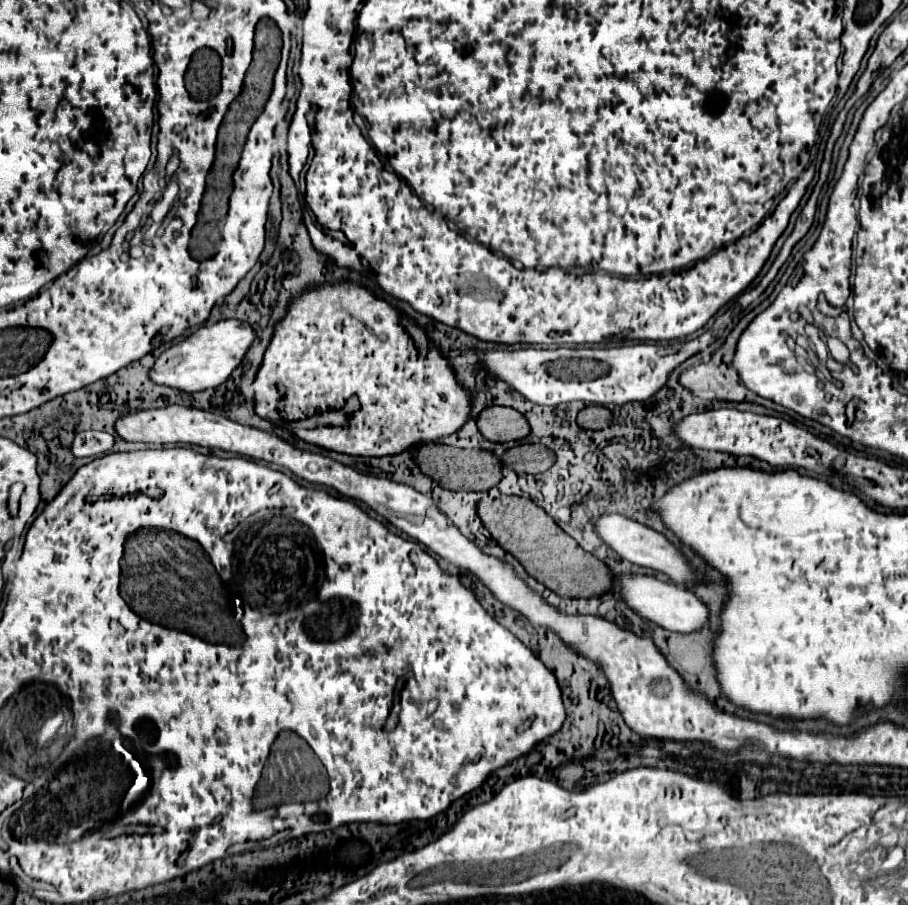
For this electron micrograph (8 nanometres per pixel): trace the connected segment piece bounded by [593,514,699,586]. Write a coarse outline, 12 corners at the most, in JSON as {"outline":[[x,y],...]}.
{"outline":[[621,514],[593,530],[631,564],[683,586],[699,576],[659,532]]}

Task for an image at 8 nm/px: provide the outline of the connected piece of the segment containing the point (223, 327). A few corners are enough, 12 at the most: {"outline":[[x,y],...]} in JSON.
{"outline":[[219,320],[159,354],[149,378],[183,392],[215,388],[253,340]]}

